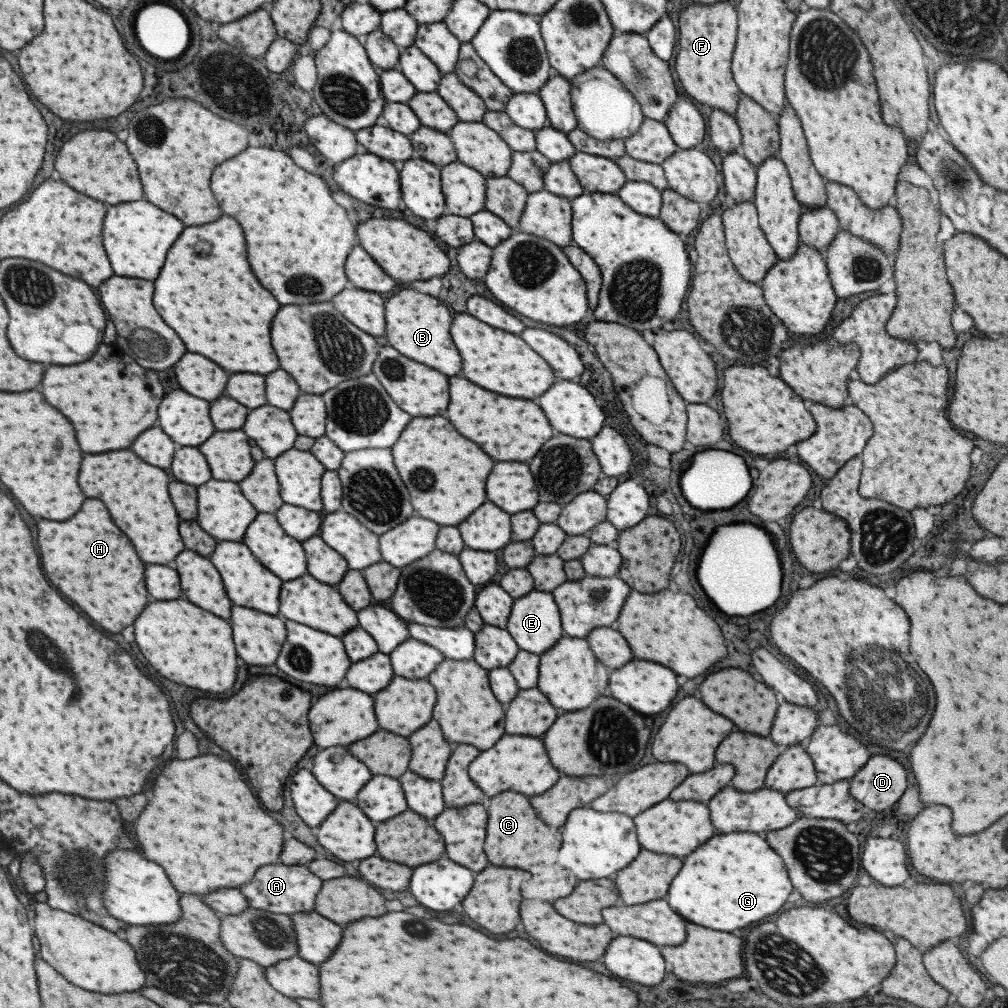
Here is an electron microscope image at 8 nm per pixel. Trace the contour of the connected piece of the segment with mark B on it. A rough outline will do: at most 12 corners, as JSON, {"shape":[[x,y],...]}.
{"shape":[[401,290],[385,302],[385,338],[447,376],[461,368],[451,314]]}

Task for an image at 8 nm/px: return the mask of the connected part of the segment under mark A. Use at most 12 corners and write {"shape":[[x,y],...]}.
{"shape":[[269,864],[239,892],[251,908],[313,911],[319,878]]}

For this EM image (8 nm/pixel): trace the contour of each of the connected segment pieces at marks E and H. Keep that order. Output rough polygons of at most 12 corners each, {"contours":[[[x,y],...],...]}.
{"contours":[[[552,594],[515,598],[504,630],[537,655],[563,636]],[[99,500],[39,520],[47,580],[109,632],[147,604],[145,566]]]}

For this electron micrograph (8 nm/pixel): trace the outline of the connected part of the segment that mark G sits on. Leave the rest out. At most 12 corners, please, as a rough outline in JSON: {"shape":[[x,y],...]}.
{"shape":[[751,832],[709,838],[667,904],[731,932],[791,894],[779,856]]}

